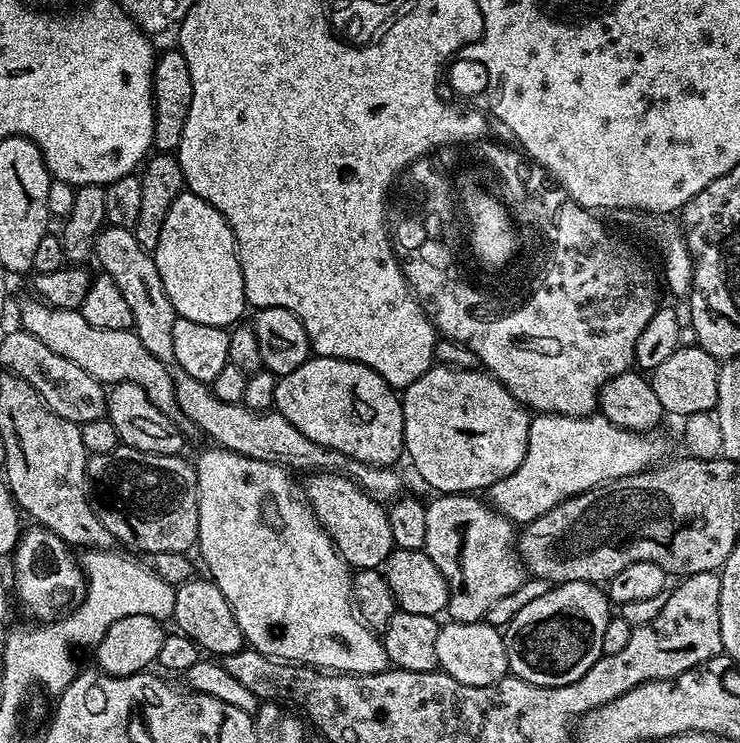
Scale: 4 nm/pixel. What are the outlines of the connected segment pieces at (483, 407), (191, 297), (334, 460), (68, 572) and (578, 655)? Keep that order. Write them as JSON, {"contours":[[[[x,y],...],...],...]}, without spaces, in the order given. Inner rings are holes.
{"contours":[[[[437,363],[426,370],[411,386],[403,389],[404,405],[404,451],[412,459],[416,472],[440,494],[476,494],[492,487],[494,482],[504,480],[526,458],[528,449],[529,409],[519,404],[487,370],[449,367]]],[[[185,190],[170,202],[154,255],[158,274],[162,274],[162,286],[166,286],[166,294],[179,319],[225,330],[239,321],[236,319],[246,309],[246,301],[236,239],[226,218],[208,200]]],[[[172,368],[174,396],[179,415],[185,416],[196,428],[201,428],[209,436],[213,445],[225,448],[231,452],[242,454],[246,458],[254,458],[262,462],[278,464],[281,468],[295,470],[308,468],[317,472],[335,472],[348,477],[361,488],[371,500],[376,500],[381,506],[397,499],[401,495],[404,480],[392,466],[383,464],[363,464],[338,450],[330,450],[326,446],[318,446],[318,442],[310,442],[298,426],[290,426],[282,413],[275,410],[255,412],[243,404],[222,402],[212,393],[211,387],[198,378],[190,378],[186,370]]],[[[28,526],[20,533],[16,551],[11,553],[12,572],[16,575],[14,596],[36,622],[55,620],[64,615],[84,598],[86,577],[79,559],[75,560],[73,549],[58,538],[49,528]]],[[[586,580],[549,587],[542,598],[518,610],[503,629],[509,673],[534,686],[557,688],[578,682],[602,655],[602,633],[610,619],[610,601],[603,587]]]]}

